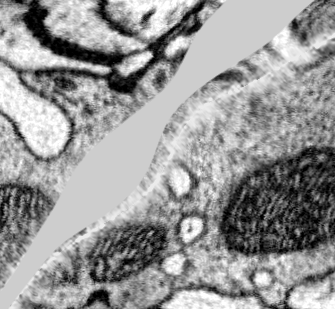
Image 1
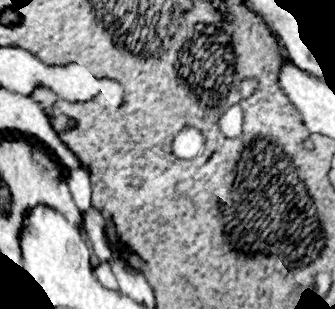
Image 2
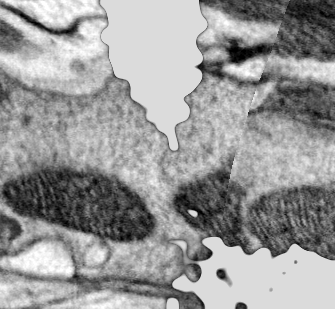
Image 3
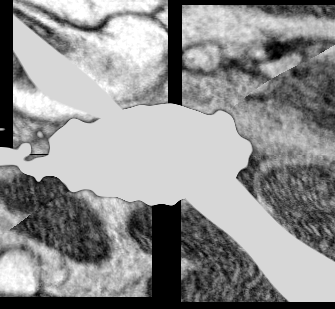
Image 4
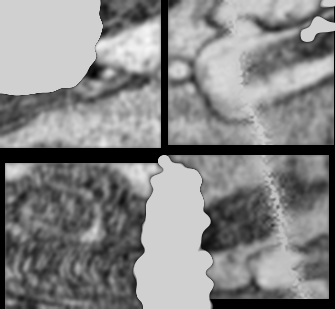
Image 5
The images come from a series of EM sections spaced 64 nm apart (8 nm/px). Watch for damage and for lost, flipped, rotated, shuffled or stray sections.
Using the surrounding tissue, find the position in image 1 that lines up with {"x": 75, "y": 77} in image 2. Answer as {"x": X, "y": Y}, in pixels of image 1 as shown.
{"x": 38, "y": 126}

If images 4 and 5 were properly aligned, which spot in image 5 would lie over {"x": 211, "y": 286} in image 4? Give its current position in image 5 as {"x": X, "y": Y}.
{"x": 121, "y": 289}

